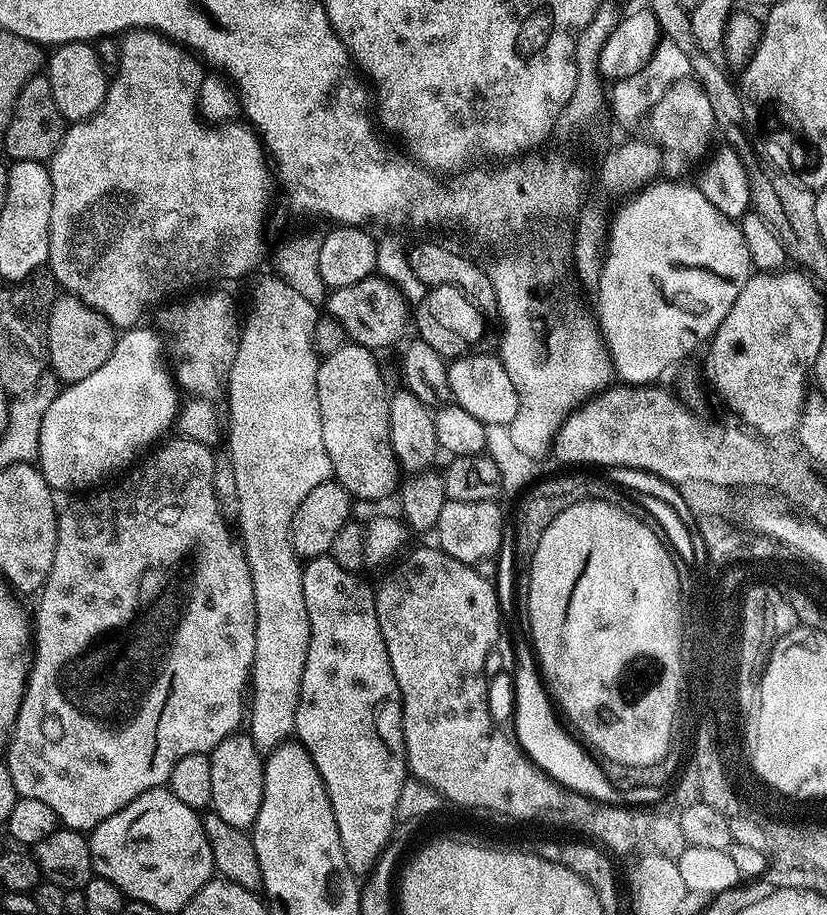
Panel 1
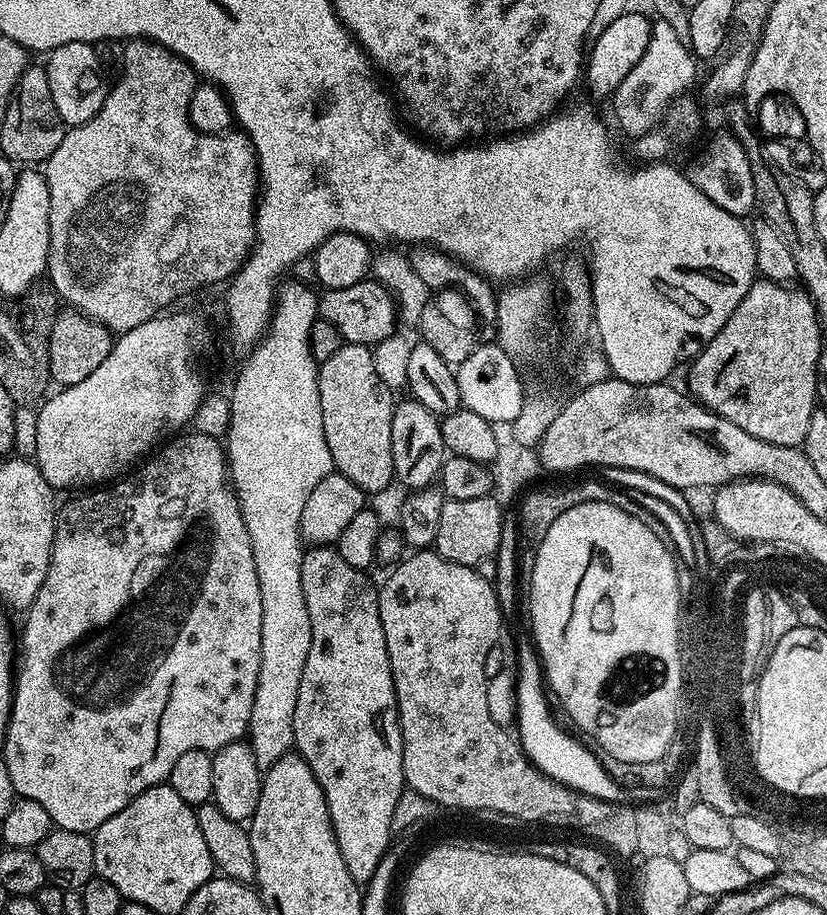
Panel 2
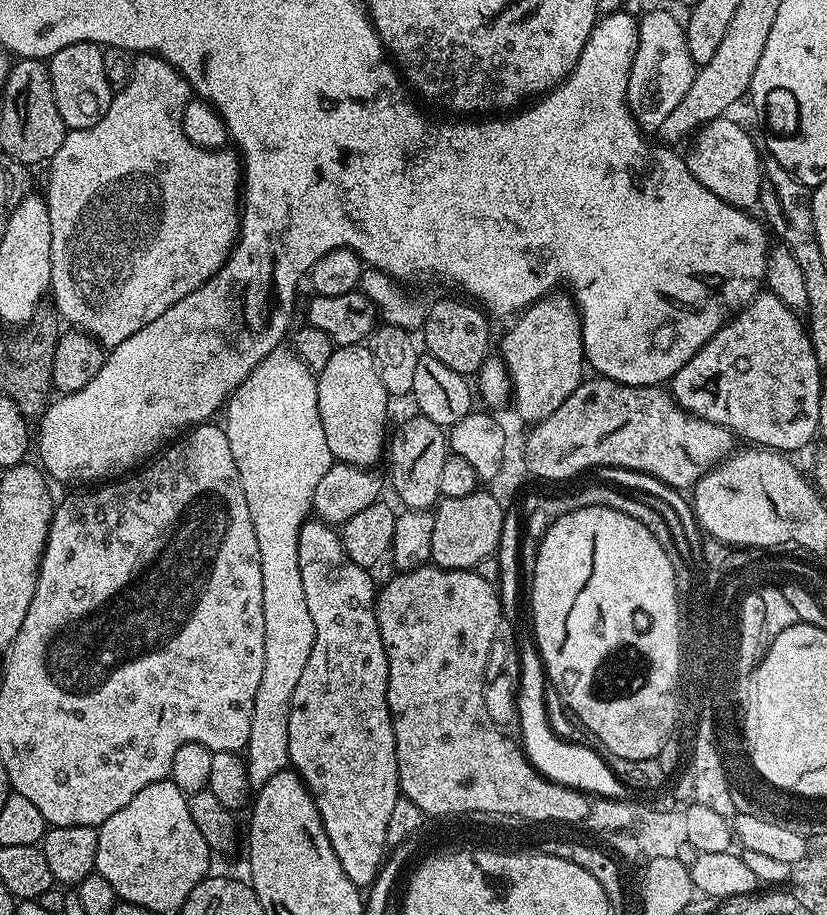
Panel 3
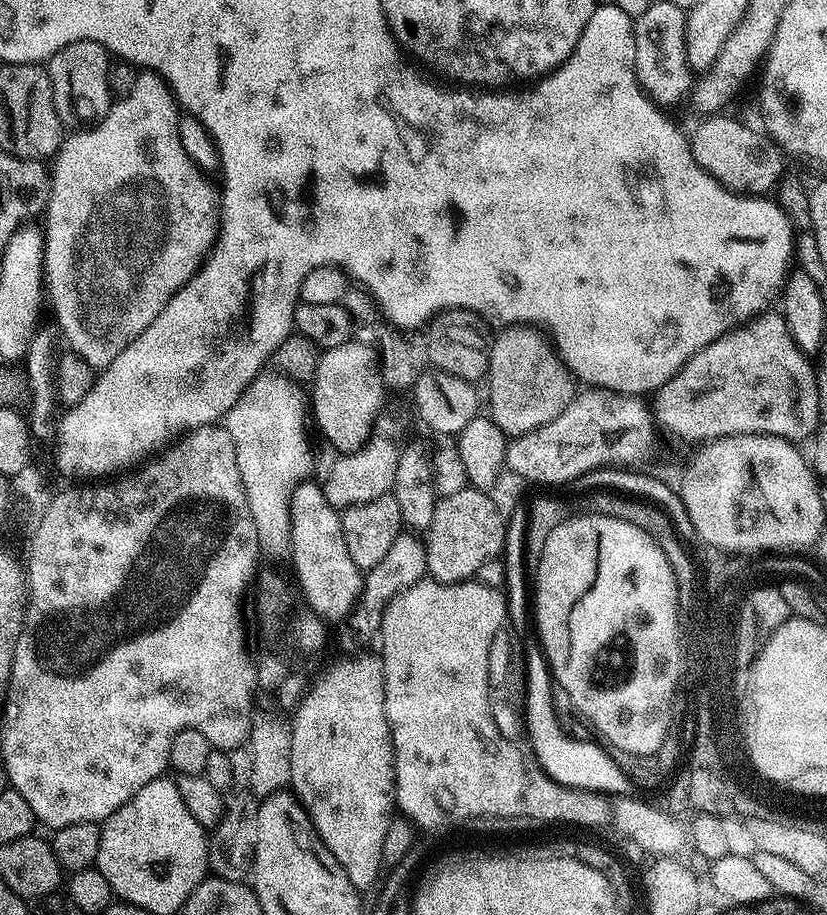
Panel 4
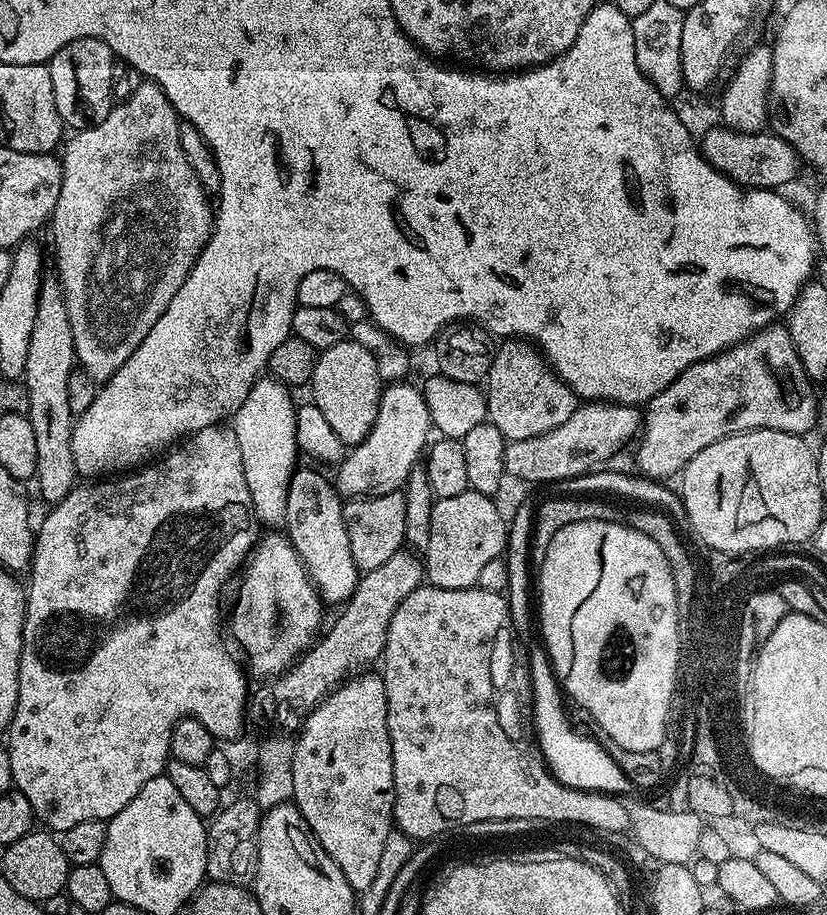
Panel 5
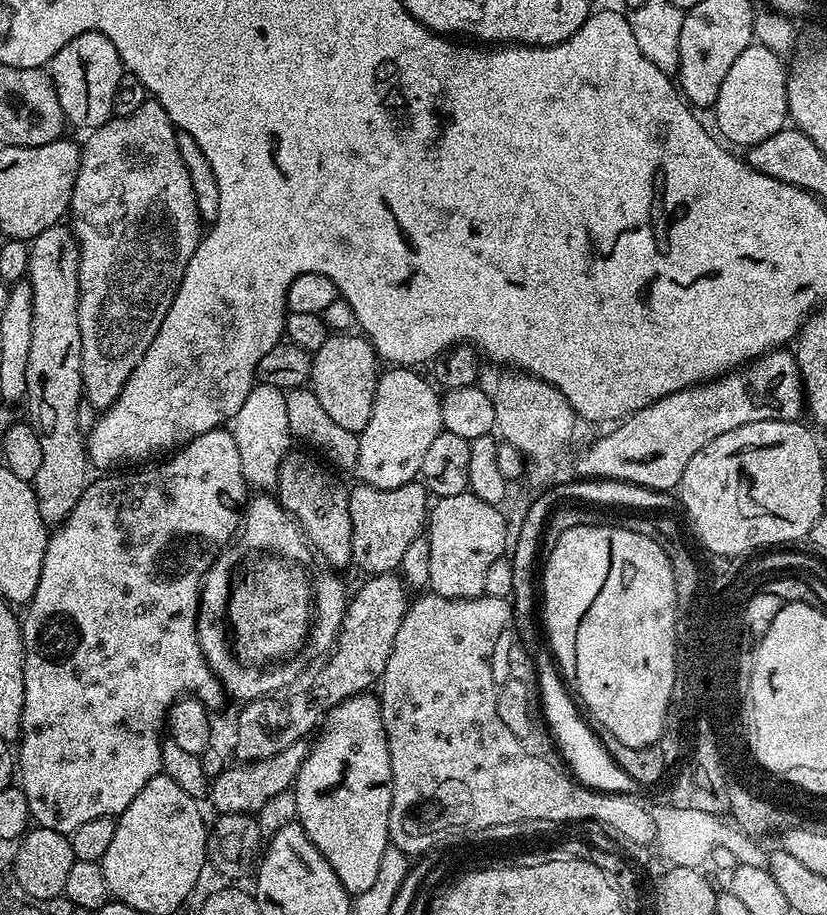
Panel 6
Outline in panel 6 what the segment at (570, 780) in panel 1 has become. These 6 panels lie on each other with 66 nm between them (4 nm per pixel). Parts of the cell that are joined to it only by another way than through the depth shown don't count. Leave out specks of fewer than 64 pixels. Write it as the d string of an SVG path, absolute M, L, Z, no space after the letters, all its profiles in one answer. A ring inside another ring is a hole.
M544 649L539 653L536 652L534 659L543 720L556 743L557 752L563 757L573 779L592 791L611 792L622 796L637 793L640 785L618 767L617 763L605 752L602 742L599 742L597 736L592 732L591 725L582 715L552 654Z

